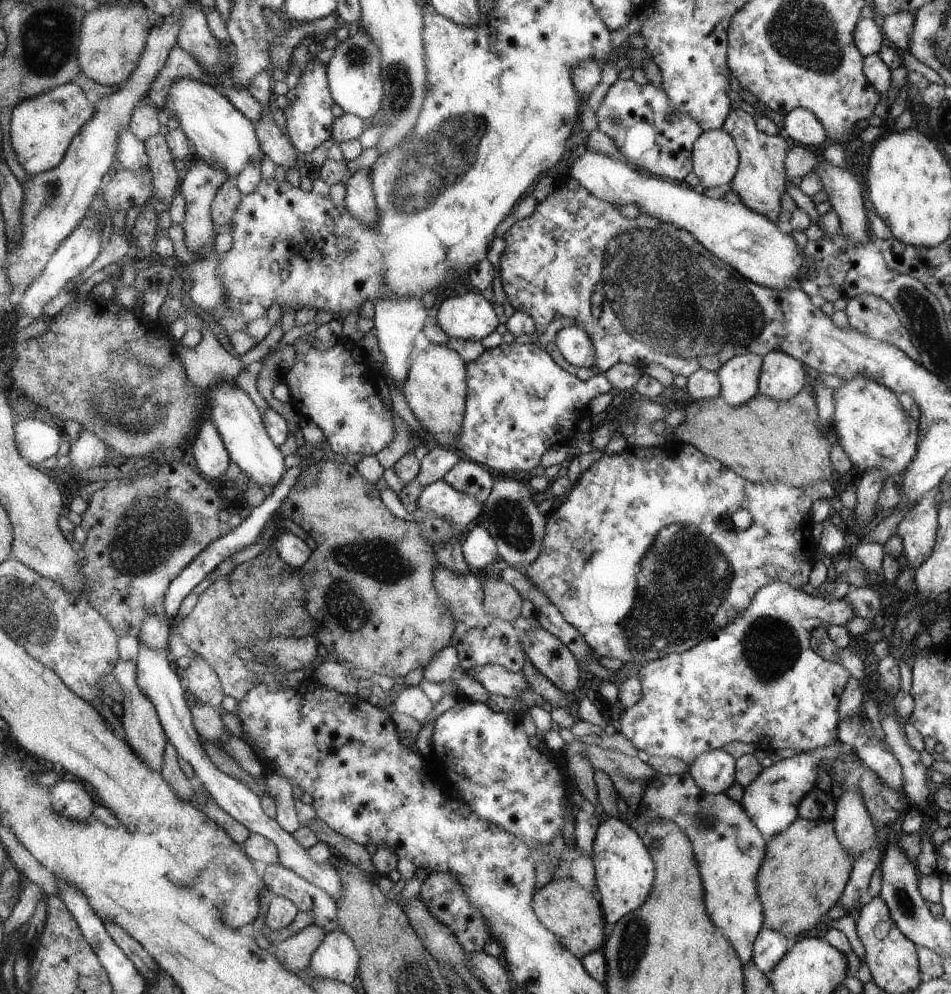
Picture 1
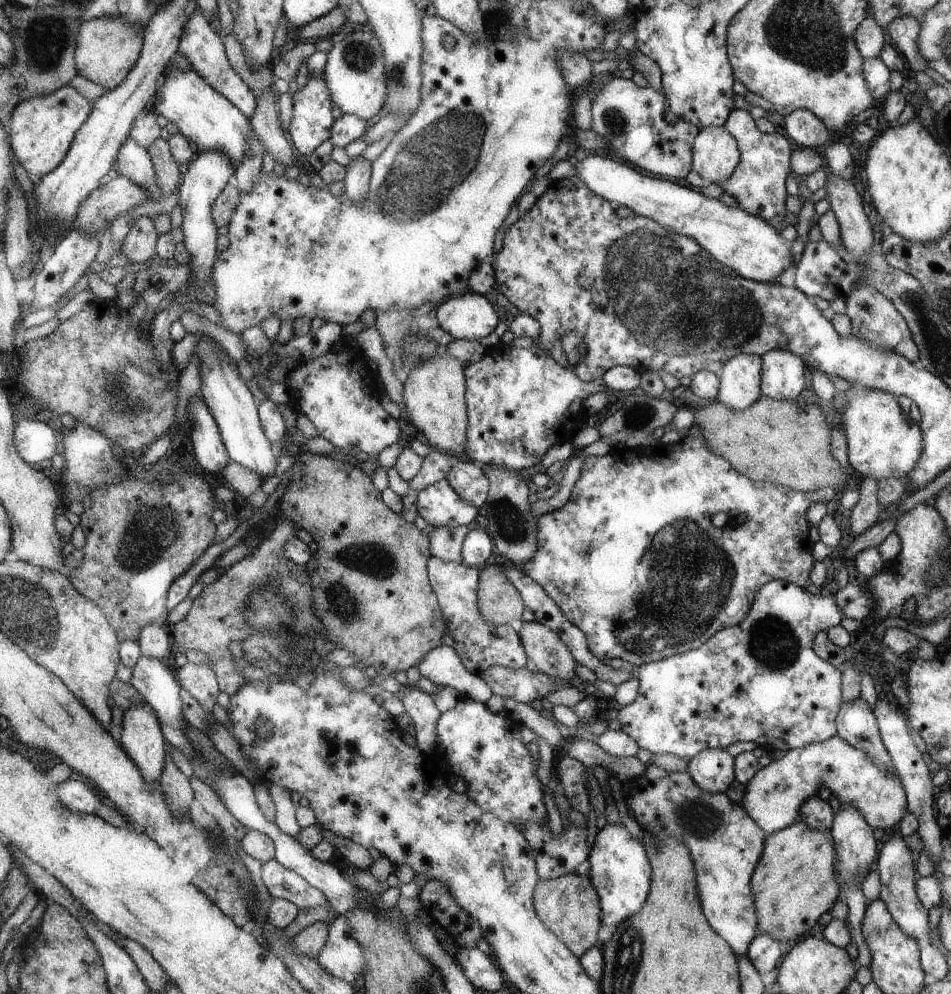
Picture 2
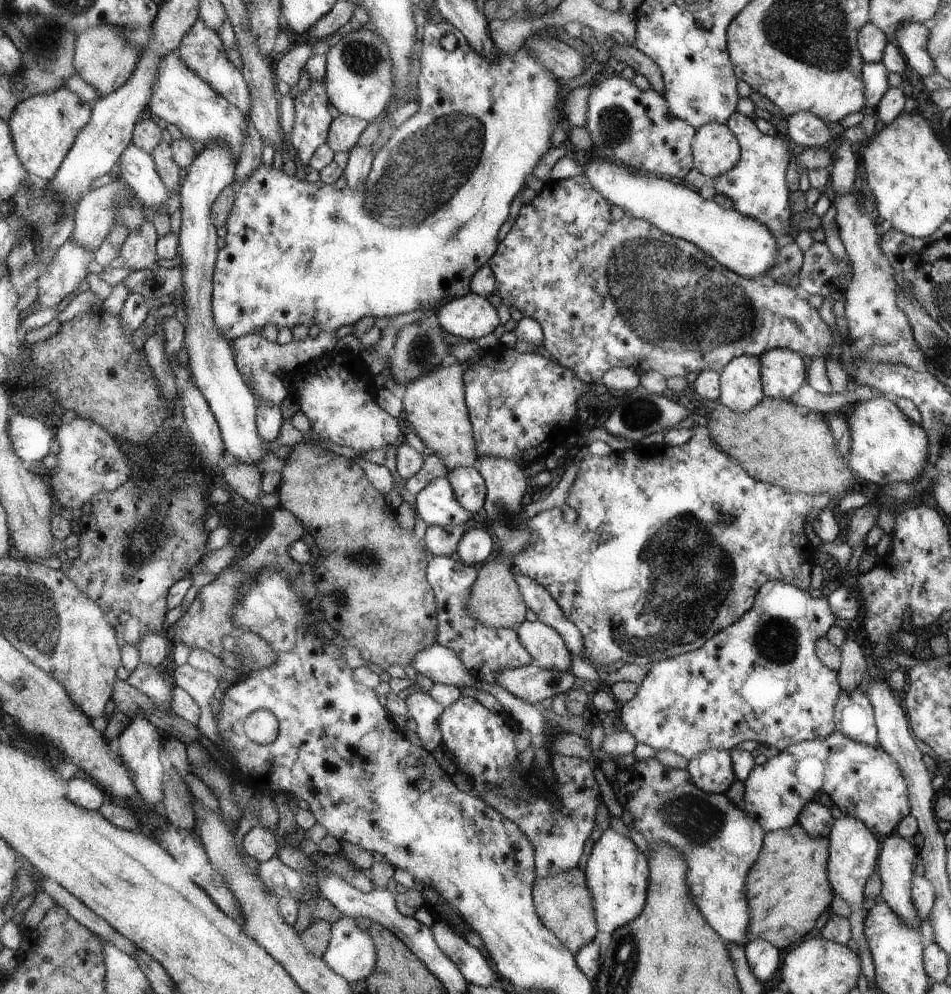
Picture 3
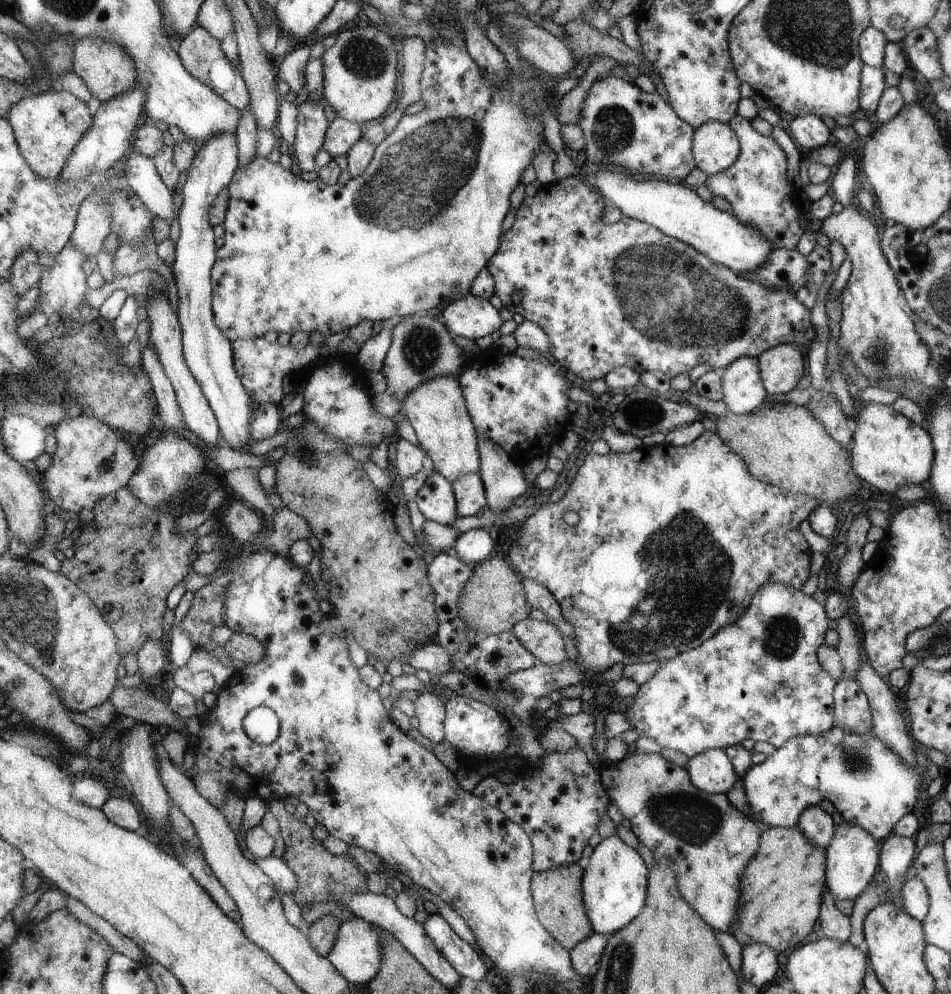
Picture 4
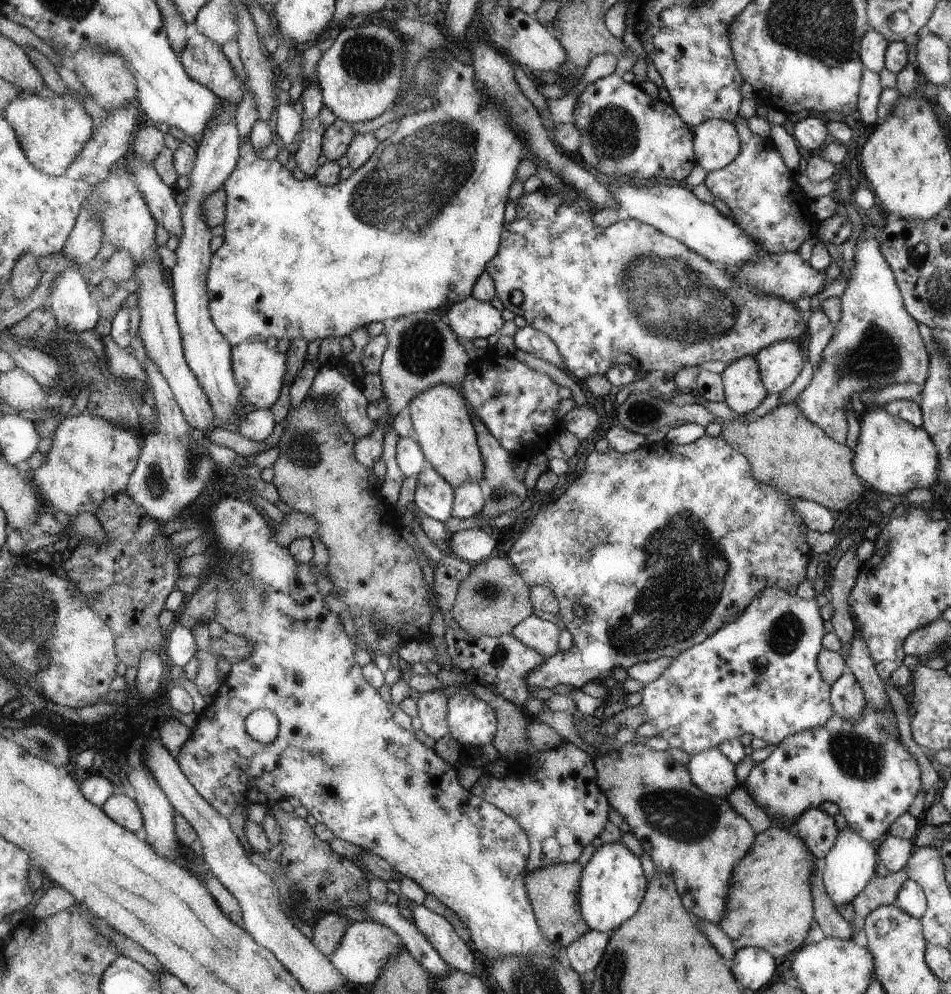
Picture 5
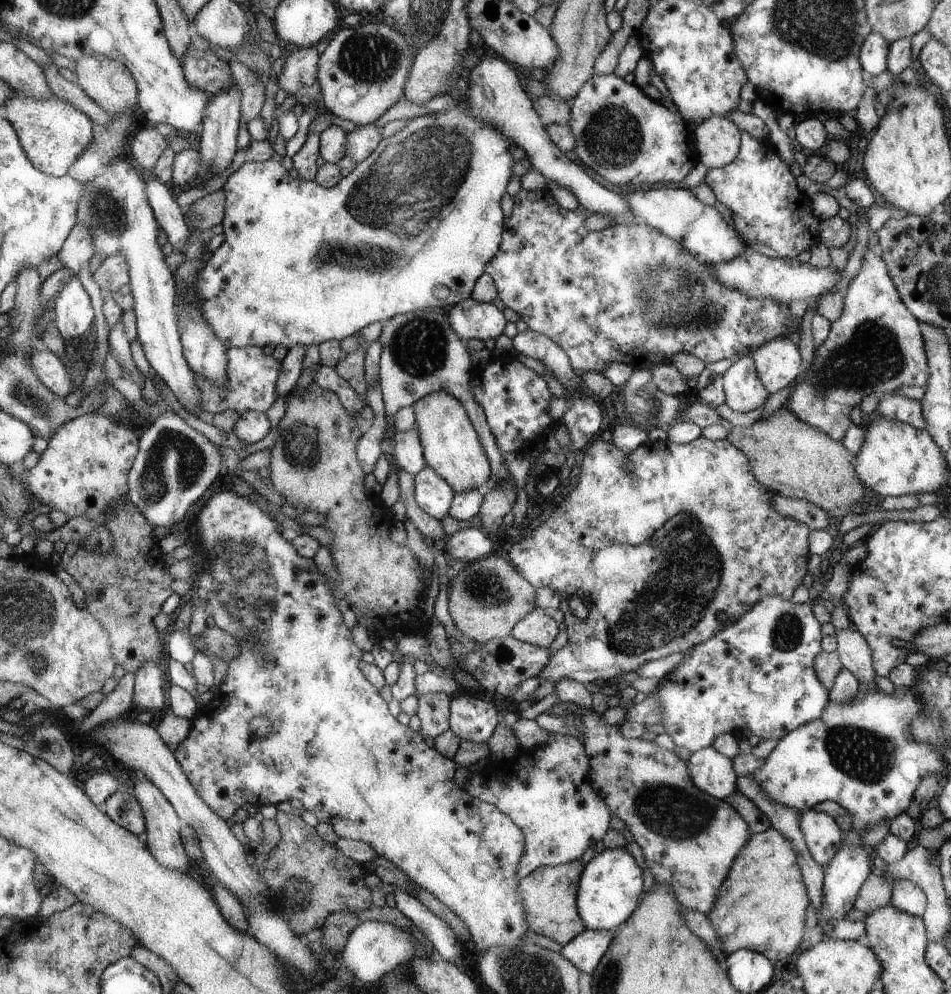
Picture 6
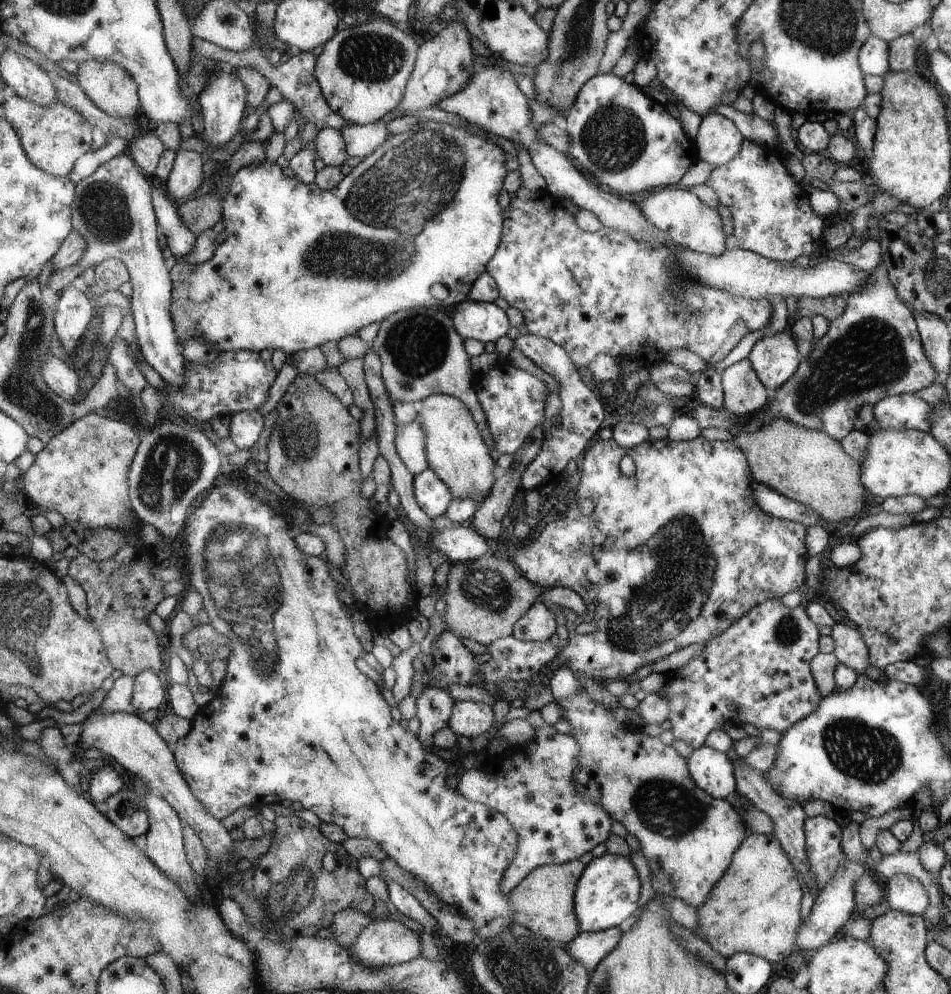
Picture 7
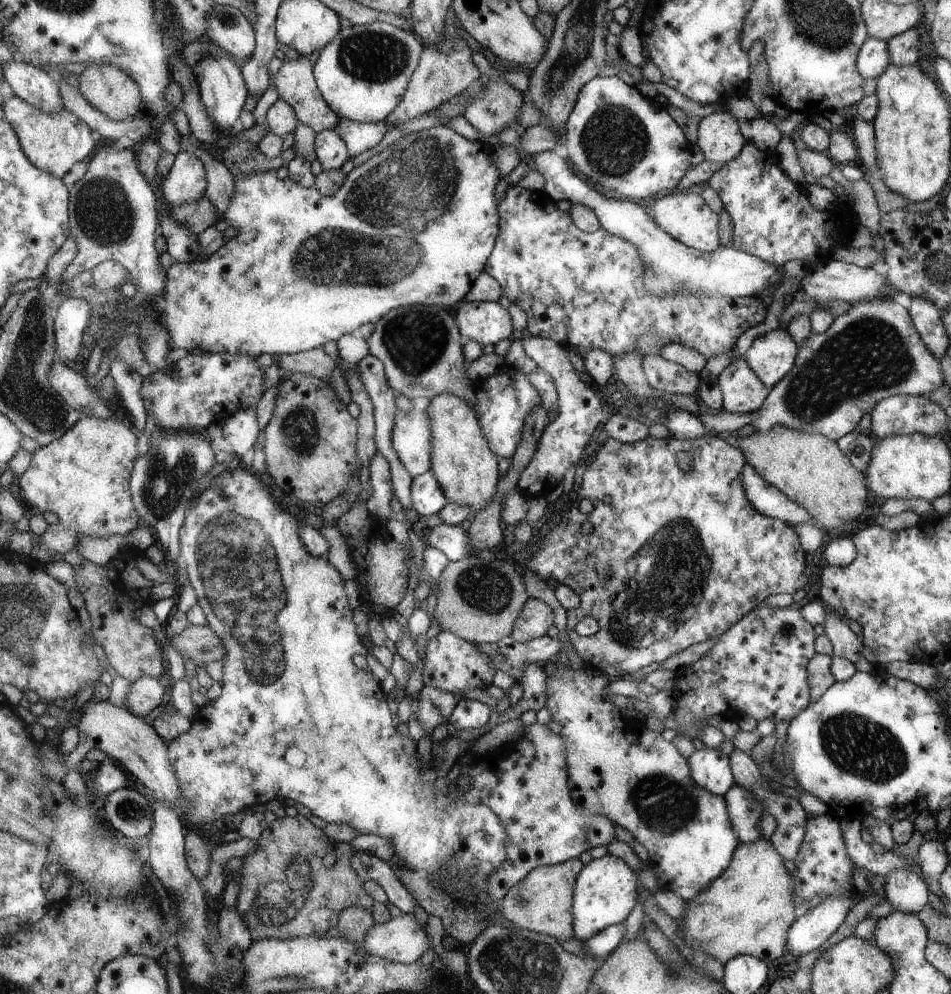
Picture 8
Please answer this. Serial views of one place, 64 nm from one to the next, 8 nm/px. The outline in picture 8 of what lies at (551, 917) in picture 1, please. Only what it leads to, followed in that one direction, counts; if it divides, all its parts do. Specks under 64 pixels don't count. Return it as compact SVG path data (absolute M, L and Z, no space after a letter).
M576 859L558 864L534 868L521 882L512 886L506 897L499 901L503 918L510 920L520 929L549 935L564 944L574 939L573 930L573 889L584 864Z

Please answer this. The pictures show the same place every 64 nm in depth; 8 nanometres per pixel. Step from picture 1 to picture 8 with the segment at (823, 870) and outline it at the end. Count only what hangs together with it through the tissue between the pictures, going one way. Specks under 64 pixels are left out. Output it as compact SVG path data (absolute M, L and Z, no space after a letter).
M766 838L753 844L742 843L730 862L729 869L716 878L713 884L695 900L688 902L687 914L676 919L685 934L685 942L701 952L714 955L723 964L738 955L751 955L771 964L774 960L789 953L788 936L796 921L795 887L792 876L784 866L784 858Z

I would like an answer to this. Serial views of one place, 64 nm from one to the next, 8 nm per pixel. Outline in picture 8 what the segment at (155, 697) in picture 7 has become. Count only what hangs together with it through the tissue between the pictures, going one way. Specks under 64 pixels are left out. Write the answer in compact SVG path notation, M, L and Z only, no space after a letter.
M149 675L132 683L130 689L127 697L127 710L142 719L161 706L166 692L165 681Z

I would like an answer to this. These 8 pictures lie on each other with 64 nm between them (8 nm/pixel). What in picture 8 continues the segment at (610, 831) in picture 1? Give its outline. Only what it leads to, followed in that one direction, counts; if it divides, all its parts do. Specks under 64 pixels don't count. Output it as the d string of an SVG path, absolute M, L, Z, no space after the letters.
M616 856L590 860L578 874L573 889L573 930L575 939L588 941L592 936L627 920L639 900L638 877L634 870Z

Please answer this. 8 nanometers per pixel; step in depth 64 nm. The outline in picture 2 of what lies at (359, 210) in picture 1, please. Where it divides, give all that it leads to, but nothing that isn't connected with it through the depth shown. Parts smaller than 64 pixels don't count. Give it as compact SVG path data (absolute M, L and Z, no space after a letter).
M360 154L358 158L350 159L343 178L345 194L350 198L350 202L362 202L364 196L368 194L371 168L372 162L367 160L363 154Z

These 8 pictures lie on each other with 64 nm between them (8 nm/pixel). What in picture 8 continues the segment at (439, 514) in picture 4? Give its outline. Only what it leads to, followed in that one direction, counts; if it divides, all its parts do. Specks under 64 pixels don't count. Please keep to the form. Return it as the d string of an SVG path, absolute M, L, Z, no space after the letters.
M431 471L413 478L411 483L411 500L413 510L420 517L439 514L447 505L449 499L446 498L444 488Z

